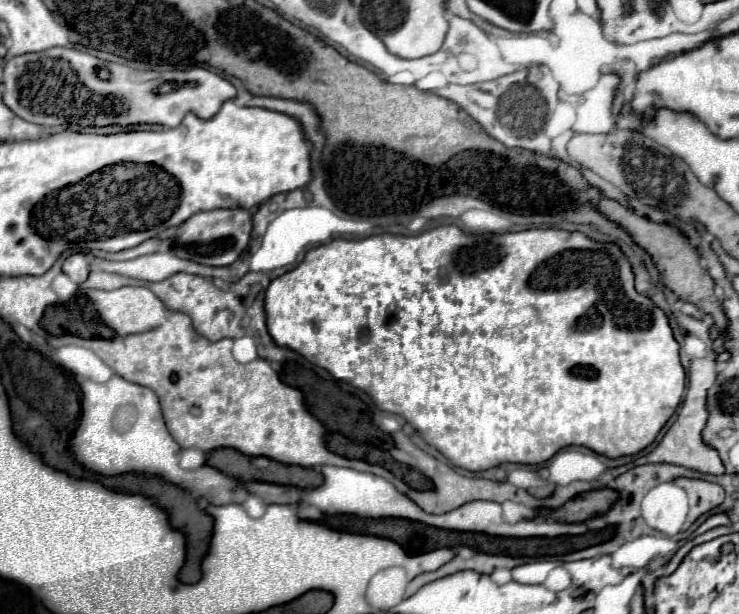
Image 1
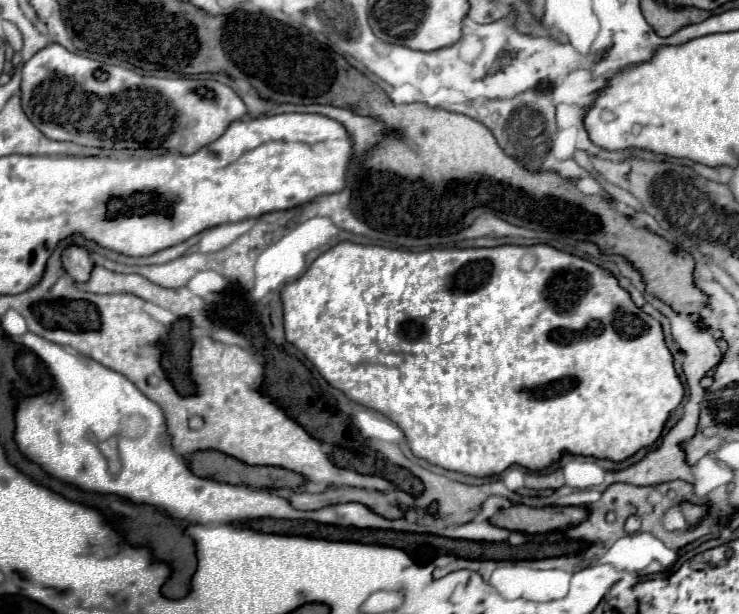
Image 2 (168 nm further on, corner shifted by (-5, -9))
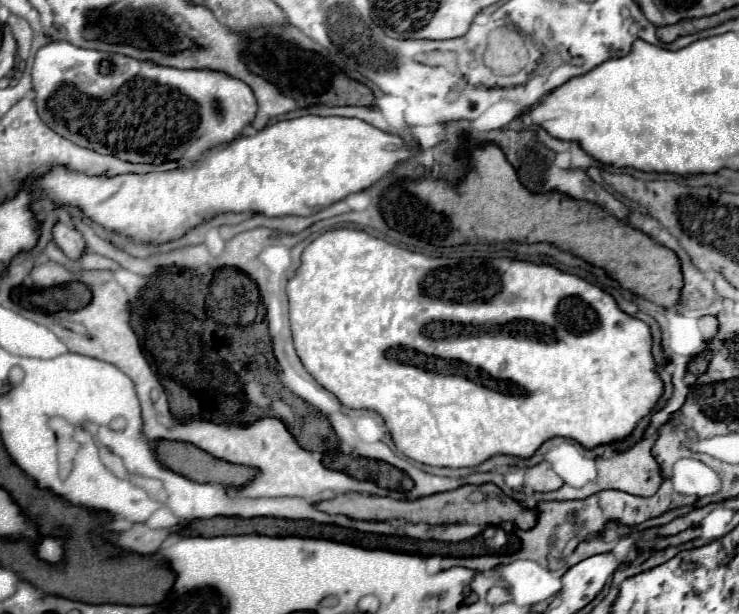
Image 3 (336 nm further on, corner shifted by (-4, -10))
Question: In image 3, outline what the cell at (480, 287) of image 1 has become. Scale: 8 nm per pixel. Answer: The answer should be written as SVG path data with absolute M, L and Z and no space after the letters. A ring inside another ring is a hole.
M331 229L303 249L301 265L293 279L287 281L287 297L293 343L303 367L321 387L331 391L341 401L341 405L349 409L367 409L379 413L397 451L425 465L459 469L475 467L497 453L531 457L539 445L551 437L569 437L579 441L585 449L593 449L601 443L625 439L637 421L653 411L663 393L663 381L655 373L651 333L647 323L623 313L615 299L603 293L599 287L583 281L577 275L561 273L549 265L535 265L529 261L513 259L427 257L391 245L359 229Z

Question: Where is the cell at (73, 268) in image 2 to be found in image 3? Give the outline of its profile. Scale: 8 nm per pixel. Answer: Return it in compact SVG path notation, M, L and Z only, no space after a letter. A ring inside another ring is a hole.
M57 221L53 225L53 241L61 247L61 251L71 257L71 259L77 259L83 251L85 251L85 241L83 241L83 235L75 229L75 227L69 227L61 221Z

